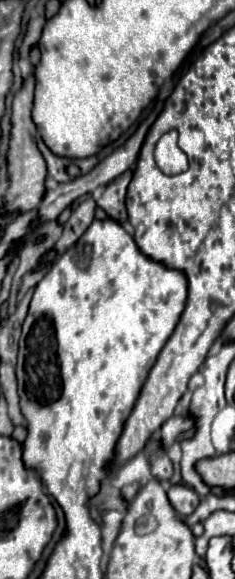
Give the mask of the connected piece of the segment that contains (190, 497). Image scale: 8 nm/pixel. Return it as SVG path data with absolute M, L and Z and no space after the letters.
M173 484L173 486L169 486L167 496L169 496L171 506L173 506L181 516L193 514L195 508L197 508L199 502L201 502L199 494L197 494L191 486L187 486L187 484Z

